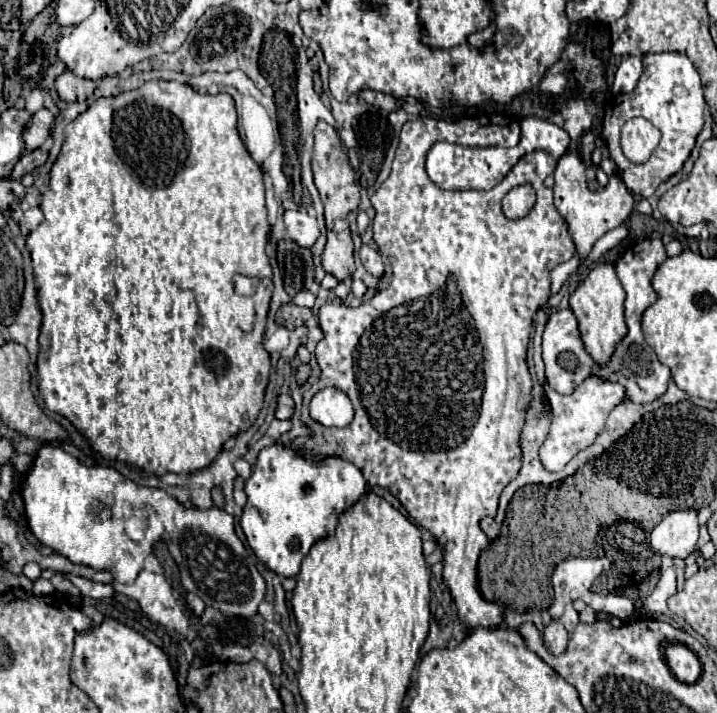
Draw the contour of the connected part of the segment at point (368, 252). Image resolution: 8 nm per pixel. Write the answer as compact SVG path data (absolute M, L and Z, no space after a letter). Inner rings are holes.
M362 245L362 249L360 249L360 259L362 259L364 269L366 269L370 275L374 275L374 277L378 277L378 279L382 277L384 265L382 265L382 257L380 257L378 251L370 249L368 245Z

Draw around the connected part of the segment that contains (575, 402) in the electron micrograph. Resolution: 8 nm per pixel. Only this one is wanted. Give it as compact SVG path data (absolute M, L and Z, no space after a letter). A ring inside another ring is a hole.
M588 377L570 395L560 395L546 385L546 395L548 395L548 401L552 407L550 431L544 439L544 443L540 445L540 463L546 471L564 469L566 463L576 453L580 453L582 449L586 449L588 445L594 443L594 439L600 435L600 431L604 427L606 415L618 403L628 401L626 399L626 387L622 387L620 383L610 383L606 379L598 379L598 377Z

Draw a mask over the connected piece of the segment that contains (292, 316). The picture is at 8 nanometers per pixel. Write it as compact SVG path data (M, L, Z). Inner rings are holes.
M290 303L290 305L284 305L284 307L282 307L282 311L278 313L276 323L284 325L286 329L296 329L296 327L304 325L310 315L312 315L310 309L306 309L306 307L296 307L294 303Z

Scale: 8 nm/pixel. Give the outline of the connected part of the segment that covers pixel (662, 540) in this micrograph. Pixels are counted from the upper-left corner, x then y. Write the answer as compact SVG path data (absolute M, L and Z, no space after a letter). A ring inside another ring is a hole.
M674 511L666 515L650 535L650 547L658 555L668 555L672 559L686 559L698 541L698 519L696 511Z

